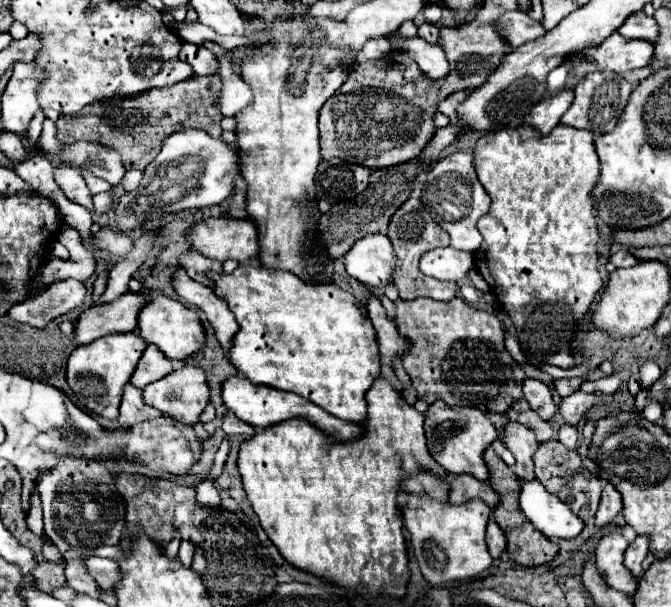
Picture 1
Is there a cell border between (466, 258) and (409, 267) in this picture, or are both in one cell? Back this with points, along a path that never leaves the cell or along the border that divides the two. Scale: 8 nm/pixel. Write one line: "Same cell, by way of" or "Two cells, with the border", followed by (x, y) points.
Two cells, with the border (450, 245), (425, 252), (420, 259), (419, 268), (425, 276), (433, 277), (440, 281), (451, 281), (459, 286)

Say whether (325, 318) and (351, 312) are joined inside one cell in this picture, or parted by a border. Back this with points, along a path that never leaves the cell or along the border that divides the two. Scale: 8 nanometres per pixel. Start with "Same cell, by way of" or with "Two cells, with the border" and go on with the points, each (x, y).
Same cell, by way of (335, 314)

